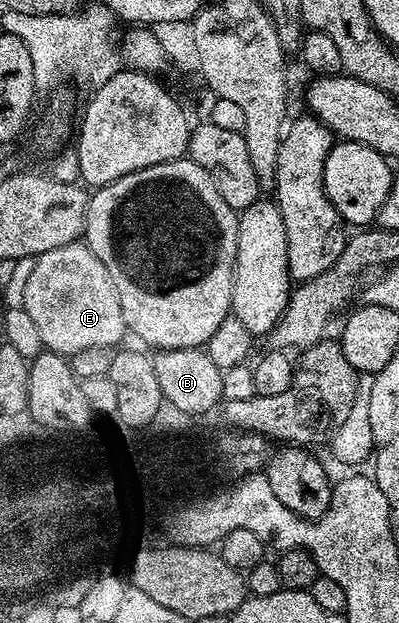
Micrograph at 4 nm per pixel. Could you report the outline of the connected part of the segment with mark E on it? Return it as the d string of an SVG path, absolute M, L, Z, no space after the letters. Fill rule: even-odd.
M85 242L56 246L56 250L37 256L31 263L22 308L36 322L43 345L67 358L88 346L113 349L123 343L122 335L128 332L112 278Z

